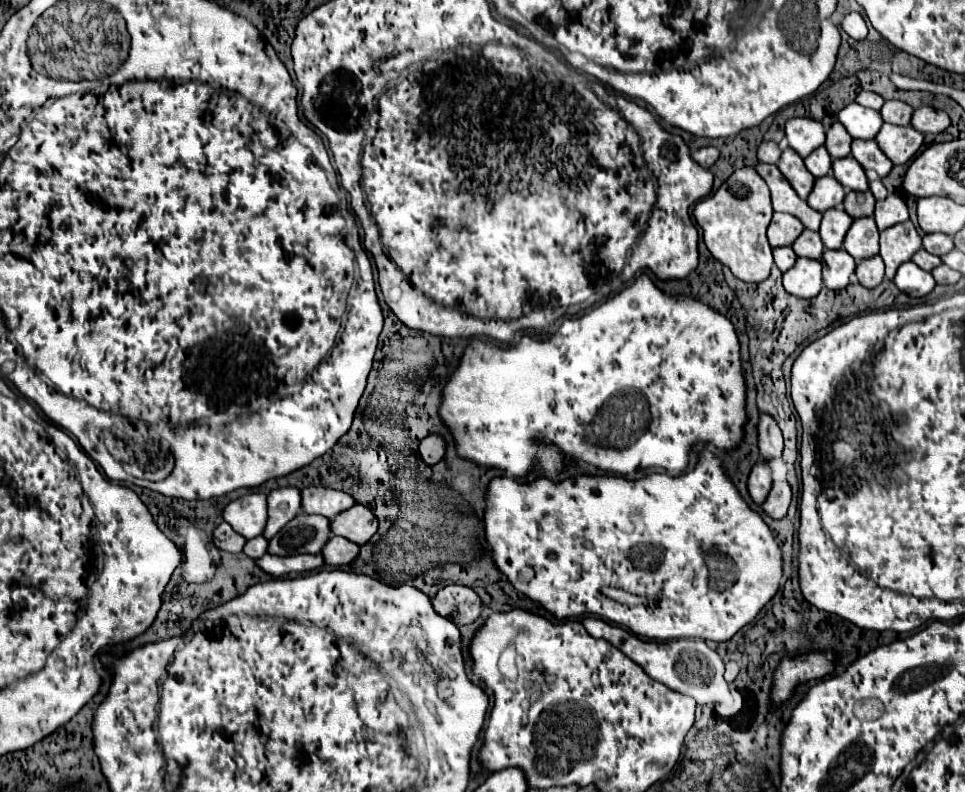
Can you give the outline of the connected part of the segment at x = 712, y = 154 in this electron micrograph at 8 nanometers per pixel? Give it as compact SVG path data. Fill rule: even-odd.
M703 147L703 149L697 149L691 153L693 155L693 161L699 163L701 167L709 169L717 159L719 159L719 151L715 147Z

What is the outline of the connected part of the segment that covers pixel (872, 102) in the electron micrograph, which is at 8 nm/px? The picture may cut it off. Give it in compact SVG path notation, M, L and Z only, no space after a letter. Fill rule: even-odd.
M861 91L861 93L857 95L855 103L859 103L859 105L863 105L863 107L869 107L869 109L879 111L879 109L881 109L881 105L883 105L885 101L883 101L883 97L879 97L879 95L877 95L877 93L873 93L873 91Z

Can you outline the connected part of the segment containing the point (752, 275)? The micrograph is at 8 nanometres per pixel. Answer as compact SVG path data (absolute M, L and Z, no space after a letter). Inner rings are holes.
M753 167L737 169L711 199L705 197L697 203L693 215L703 229L703 241L711 255L729 267L735 277L741 277L747 283L759 283L769 277L773 267L773 255L767 243L767 227L773 215L771 195Z

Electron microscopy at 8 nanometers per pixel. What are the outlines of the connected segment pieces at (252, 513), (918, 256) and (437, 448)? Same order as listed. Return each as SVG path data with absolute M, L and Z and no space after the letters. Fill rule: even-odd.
M263 493L243 495L231 501L223 509L223 521L227 521L239 535L253 539L263 533L267 523L267 503Z
M919 249L919 251L911 257L911 261L913 261L917 267L921 267L923 271L933 271L937 265L941 265L941 259L937 259L935 255L931 255L931 253L923 251L923 249Z
M429 435L419 443L419 457L425 465L435 465L445 455L445 441L439 435Z

